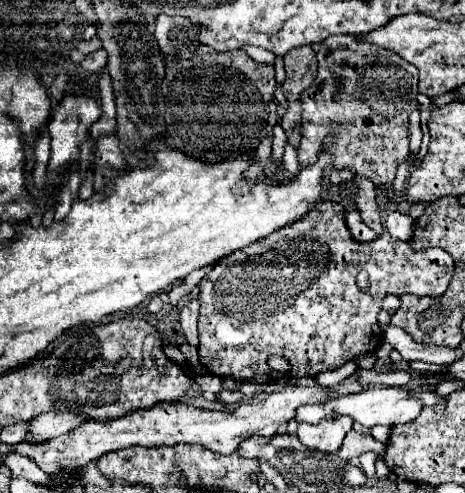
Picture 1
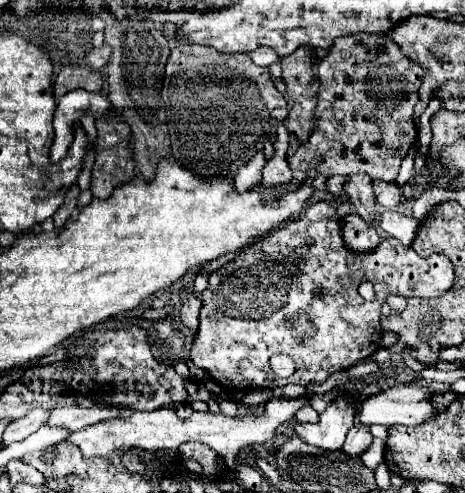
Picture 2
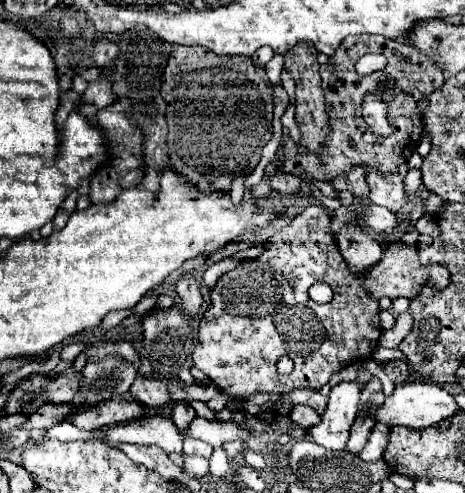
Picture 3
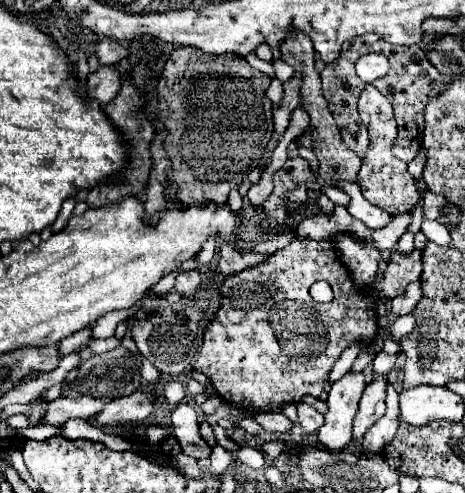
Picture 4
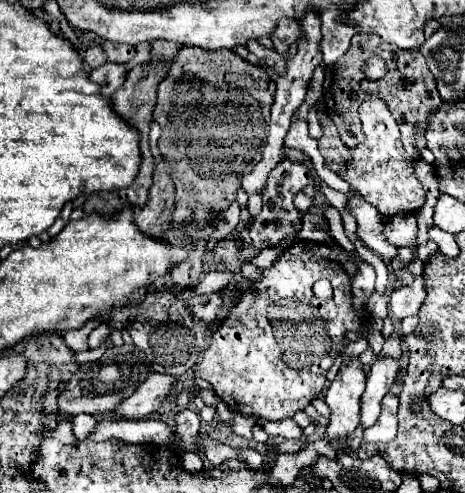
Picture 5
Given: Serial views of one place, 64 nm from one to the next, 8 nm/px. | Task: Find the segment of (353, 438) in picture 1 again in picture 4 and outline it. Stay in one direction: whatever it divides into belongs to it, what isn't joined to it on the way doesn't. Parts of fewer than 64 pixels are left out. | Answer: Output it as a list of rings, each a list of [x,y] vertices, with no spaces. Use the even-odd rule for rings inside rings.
[[[374,376],[374,380],[366,386],[362,398],[360,398],[360,408],[354,418],[354,430],[352,438],[356,442],[362,442],[364,434],[370,430],[370,426],[384,416],[386,412],[386,376]]]

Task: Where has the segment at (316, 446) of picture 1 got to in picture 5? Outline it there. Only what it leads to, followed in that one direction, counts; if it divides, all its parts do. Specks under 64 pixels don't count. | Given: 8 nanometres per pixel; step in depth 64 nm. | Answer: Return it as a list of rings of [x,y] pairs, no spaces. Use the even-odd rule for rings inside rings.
[[[358,360],[344,366],[330,384],[324,400],[330,406],[330,424],[324,432],[326,440],[346,440],[360,424],[360,396],[366,388],[366,374]]]

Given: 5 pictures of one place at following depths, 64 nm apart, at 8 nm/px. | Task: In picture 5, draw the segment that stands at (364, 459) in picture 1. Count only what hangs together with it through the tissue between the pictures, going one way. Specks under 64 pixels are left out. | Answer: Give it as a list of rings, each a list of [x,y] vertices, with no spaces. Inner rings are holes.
[[[388,392],[382,400],[382,414],[372,428],[364,430],[366,442],[390,442],[398,430],[398,396]]]

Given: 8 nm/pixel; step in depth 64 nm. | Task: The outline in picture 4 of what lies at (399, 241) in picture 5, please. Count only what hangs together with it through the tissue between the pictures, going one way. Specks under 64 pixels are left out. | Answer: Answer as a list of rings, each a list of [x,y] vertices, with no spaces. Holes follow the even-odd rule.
[[[400,214],[400,216],[394,216],[392,218],[392,222],[386,226],[386,228],[382,228],[382,230],[372,230],[372,234],[370,234],[370,240],[374,242],[374,246],[376,248],[380,248],[380,250],[390,250],[390,248],[394,248],[396,246],[396,242],[398,242],[398,238],[406,232],[406,228],[408,228],[408,224],[412,222],[412,218],[410,218],[410,214]]]

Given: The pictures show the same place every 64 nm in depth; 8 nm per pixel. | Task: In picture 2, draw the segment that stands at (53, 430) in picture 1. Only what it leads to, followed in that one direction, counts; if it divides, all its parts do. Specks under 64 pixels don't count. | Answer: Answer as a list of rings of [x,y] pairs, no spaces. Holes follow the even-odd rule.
[[[64,398],[62,404],[58,404],[54,410],[50,410],[50,418],[44,426],[48,428],[60,428],[60,430],[80,430],[88,424],[96,424],[100,420],[108,420],[118,416],[120,412],[116,408],[96,408],[96,406],[84,406],[76,400]]]

